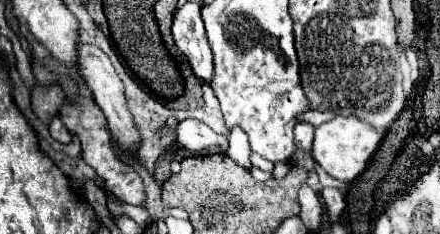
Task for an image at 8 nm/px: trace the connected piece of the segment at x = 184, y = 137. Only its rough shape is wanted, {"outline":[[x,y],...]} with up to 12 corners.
{"outline":[[205,122],[177,124],[177,140],[187,150],[207,146],[227,152],[229,140]]}

